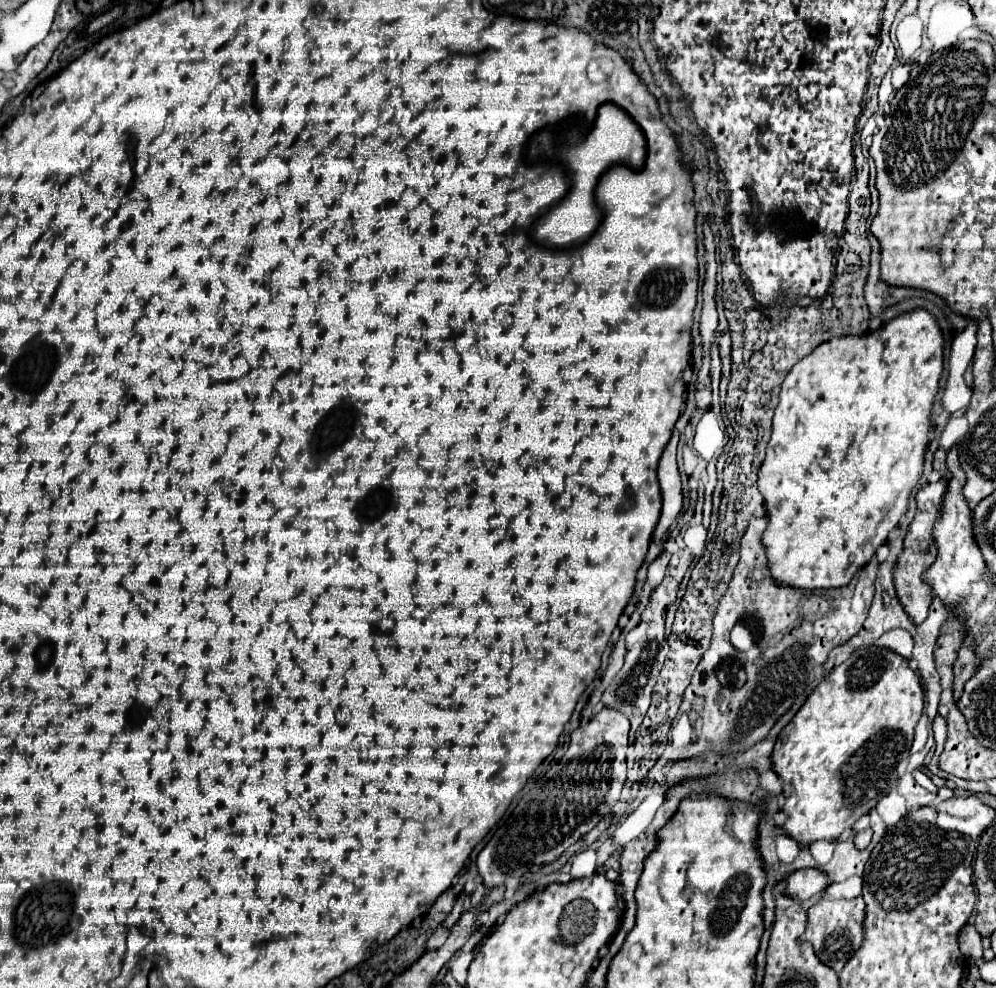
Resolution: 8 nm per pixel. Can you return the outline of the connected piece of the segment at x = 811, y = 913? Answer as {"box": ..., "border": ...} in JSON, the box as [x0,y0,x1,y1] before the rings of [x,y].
{"box":[800,896,866,972],"border":[[[862,896],[852,900],[826,900],[820,898],[814,906],[808,908],[808,926],[800,940],[806,940],[814,946],[816,956],[830,966],[832,970],[840,972],[844,964],[858,952],[864,940],[864,918],[866,918],[866,904]]]}

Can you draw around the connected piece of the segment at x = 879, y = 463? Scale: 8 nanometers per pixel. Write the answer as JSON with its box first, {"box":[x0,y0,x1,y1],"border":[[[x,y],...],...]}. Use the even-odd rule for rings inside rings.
{"box":[758,308,944,590],"border":[[[914,308],[914,310],[910,310],[910,312],[904,312],[904,314],[896,316],[896,318],[892,318],[890,322],[886,322],[884,326],[880,326],[878,330],[874,330],[874,332],[866,332],[866,334],[862,334],[862,336],[854,336],[854,334],[850,334],[850,336],[830,338],[828,342],[818,344],[818,346],[816,346],[808,356],[804,356],[798,364],[794,364],[794,368],[788,372],[788,376],[786,376],[784,382],[782,382],[780,402],[778,402],[778,406],[776,406],[774,424],[772,424],[772,438],[770,438],[770,442],[768,442],[768,448],[766,448],[766,460],[764,460],[764,464],[762,464],[762,468],[760,468],[760,474],[758,474],[758,488],[760,488],[762,496],[764,496],[766,510],[768,510],[768,514],[766,514],[766,516],[768,516],[768,528],[764,530],[762,544],[766,544],[766,554],[768,554],[768,562],[770,562],[770,568],[772,568],[772,578],[774,578],[776,582],[780,582],[780,584],[788,584],[788,586],[794,586],[794,588],[804,588],[804,590],[808,590],[808,588],[824,588],[824,590],[826,590],[826,588],[840,588],[840,586],[848,584],[848,582],[858,574],[858,570],[862,570],[864,564],[870,562],[870,558],[874,556],[876,548],[878,548],[880,544],[886,542],[890,530],[894,530],[894,528],[898,526],[900,518],[908,512],[912,490],[916,488],[916,484],[918,484],[918,480],[920,480],[920,476],[922,476],[922,470],[924,470],[924,456],[926,456],[926,450],[928,450],[930,440],[934,438],[934,426],[932,426],[930,414],[932,414],[932,406],[934,406],[934,400],[936,400],[938,390],[940,390],[938,380],[942,378],[942,370],[944,370],[944,336],[942,336],[942,330],[940,330],[940,324],[938,324],[936,316],[934,316],[932,312],[928,312],[926,308]]]}

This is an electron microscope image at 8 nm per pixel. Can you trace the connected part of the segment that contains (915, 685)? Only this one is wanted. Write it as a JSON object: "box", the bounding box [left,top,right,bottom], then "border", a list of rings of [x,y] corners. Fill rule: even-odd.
{"box":[772,648,926,844],"border":[[[860,648],[852,652],[844,664],[832,668],[780,732],[772,752],[772,768],[790,788],[782,806],[788,814],[788,822],[782,826],[786,836],[798,844],[836,840],[846,828],[852,828],[862,814],[870,812],[876,802],[896,786],[898,766],[910,756],[914,730],[922,718],[924,704],[926,696],[920,674],[910,668],[908,658],[890,648]]]}

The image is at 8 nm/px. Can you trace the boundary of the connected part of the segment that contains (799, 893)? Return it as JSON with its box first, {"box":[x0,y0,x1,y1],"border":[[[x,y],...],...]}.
{"box":[786,868,830,900],"border":[[[804,868],[804,870],[796,870],[788,876],[788,886],[786,886],[786,894],[798,900],[808,900],[816,894],[824,894],[828,888],[830,880],[828,874],[818,870],[818,868]]]}

